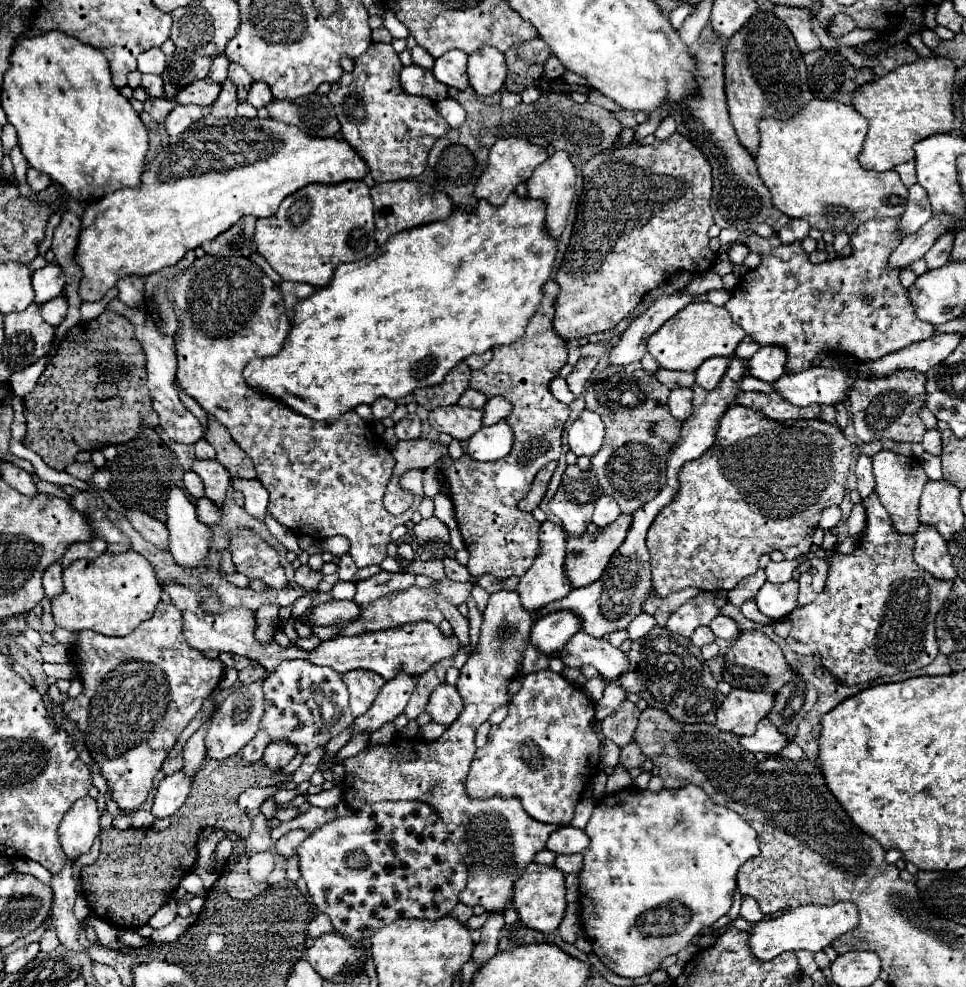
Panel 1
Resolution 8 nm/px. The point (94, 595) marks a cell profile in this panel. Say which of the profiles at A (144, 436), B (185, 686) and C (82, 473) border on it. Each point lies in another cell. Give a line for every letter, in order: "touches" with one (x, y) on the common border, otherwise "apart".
A: apart
B: touches (125, 635)
C: apart

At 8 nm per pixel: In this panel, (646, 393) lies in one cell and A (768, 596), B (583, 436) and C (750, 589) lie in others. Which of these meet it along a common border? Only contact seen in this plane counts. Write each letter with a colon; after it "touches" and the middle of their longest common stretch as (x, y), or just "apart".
A: apart
B: touches (604, 428)
C: apart

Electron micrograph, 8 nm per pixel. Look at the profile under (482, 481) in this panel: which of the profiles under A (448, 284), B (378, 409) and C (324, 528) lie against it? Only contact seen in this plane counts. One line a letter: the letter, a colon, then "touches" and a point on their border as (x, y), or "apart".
A: touches (529, 321)
B: apart
C: touches (387, 483)

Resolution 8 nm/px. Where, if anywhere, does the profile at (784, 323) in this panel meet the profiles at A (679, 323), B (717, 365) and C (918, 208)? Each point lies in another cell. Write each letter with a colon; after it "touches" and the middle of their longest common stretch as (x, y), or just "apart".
A: touches (734, 320)
B: apart
C: touches (896, 228)

